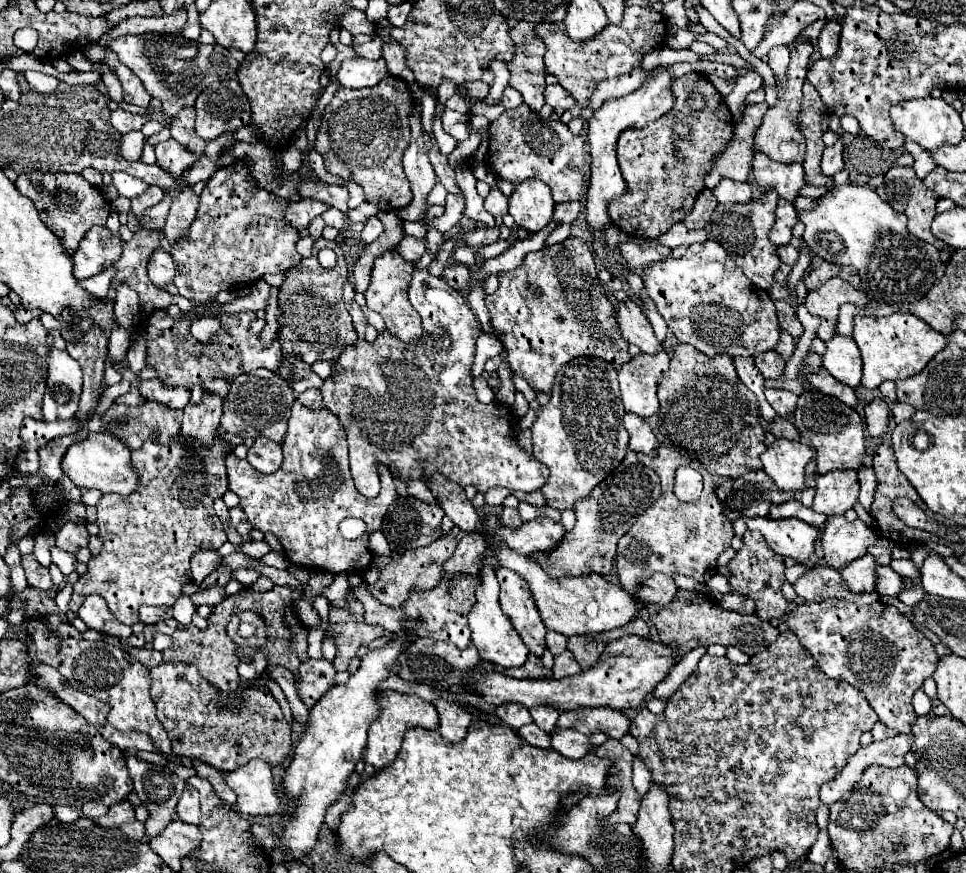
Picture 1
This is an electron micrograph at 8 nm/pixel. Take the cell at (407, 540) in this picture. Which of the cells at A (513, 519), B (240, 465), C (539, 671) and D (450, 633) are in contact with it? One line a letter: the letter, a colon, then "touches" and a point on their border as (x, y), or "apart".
A: apart
B: touches (387, 512)
C: apart
D: apart

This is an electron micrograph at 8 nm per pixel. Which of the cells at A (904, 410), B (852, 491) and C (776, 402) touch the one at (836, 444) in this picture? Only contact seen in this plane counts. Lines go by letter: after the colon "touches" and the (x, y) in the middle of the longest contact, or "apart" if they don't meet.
A: apart
B: touches (837, 469)
C: touches (796, 404)

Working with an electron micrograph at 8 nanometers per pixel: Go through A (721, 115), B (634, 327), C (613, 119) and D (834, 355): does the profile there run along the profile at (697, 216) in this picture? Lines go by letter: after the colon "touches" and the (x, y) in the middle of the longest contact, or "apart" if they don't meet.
A: touches (694, 203)
B: apart
C: apart
D: apart

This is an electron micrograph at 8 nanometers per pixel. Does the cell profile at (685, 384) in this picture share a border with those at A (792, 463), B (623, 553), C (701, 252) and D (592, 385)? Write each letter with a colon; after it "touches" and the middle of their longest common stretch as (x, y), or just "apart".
A: touches (760, 458)
B: touches (694, 458)
C: touches (703, 352)
D: apart

